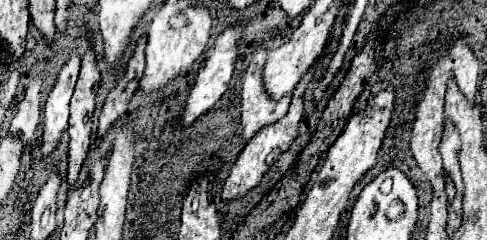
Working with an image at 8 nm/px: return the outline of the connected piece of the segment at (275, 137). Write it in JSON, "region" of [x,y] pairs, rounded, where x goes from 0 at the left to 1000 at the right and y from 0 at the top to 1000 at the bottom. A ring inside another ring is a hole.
{"region":[[[647,279],[630,304],[630,321],[618,329],[614,363],[602,379],[602,421],[598,421],[593,471],[573,513],[561,513],[556,529],[544,529],[540,546],[532,546],[532,563],[524,563],[524,579],[515,579],[515,596],[507,596],[507,613],[495,629],[495,646],[487,654],[487,671],[474,696],[474,721],[470,721],[470,738],[466,738],[462,771],[458,771],[458,796],[454,796],[454,829],[458,838],[478,838],[478,829],[503,821],[520,779],[528,779],[536,763],[536,746],[552,713],[552,696],[556,696],[556,679],[548,679],[552,638],[565,629],[565,621],[573,621],[573,638],[581,638],[581,629],[589,629],[598,613],[598,596],[606,588],[610,546],[614,546],[614,504],[622,488],[622,388],[626,388],[630,346],[643,321],[643,304],[647,304]]]}

